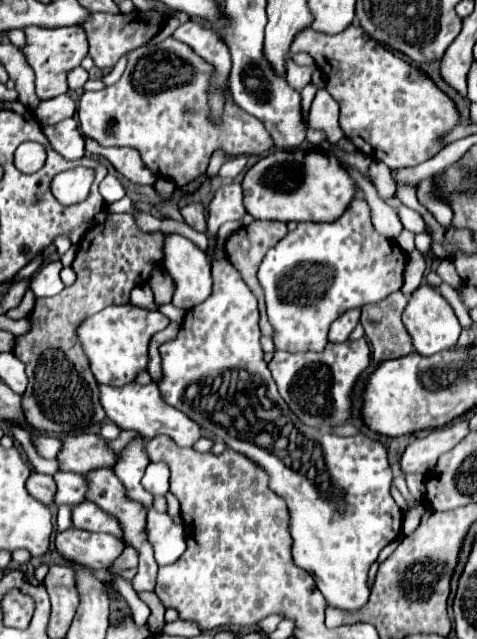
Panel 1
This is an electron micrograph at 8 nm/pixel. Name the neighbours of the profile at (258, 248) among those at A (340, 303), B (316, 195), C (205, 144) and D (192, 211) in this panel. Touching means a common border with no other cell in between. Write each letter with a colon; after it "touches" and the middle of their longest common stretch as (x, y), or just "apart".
A: touches (262, 287)
B: touches (271, 220)
C: apart
D: apart

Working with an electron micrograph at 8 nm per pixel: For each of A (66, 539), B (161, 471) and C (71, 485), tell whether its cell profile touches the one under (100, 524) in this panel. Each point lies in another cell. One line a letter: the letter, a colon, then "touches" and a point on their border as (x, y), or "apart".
A: touches (97, 532)
B: apart
C: touches (80, 502)

